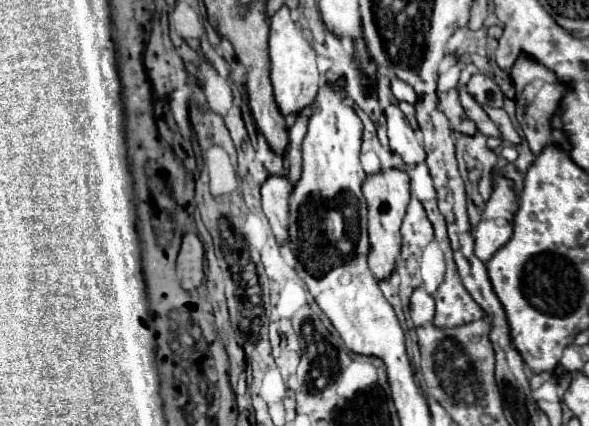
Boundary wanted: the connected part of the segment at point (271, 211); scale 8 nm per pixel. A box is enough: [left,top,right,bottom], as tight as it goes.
[262,174,290,242]

